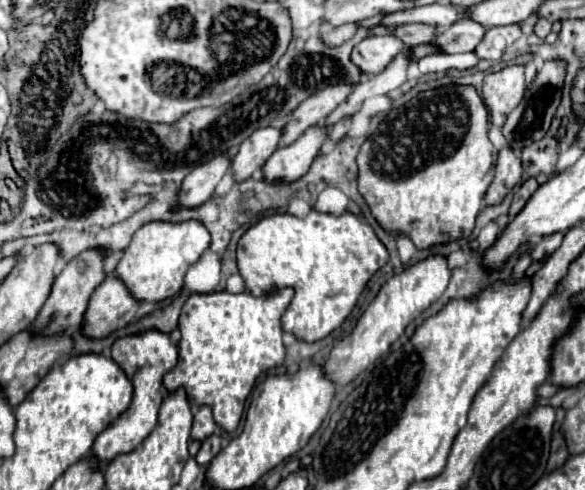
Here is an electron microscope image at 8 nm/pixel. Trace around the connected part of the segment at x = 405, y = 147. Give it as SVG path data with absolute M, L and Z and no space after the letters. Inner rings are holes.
M447 84L417 94L407 104L393 108L359 150L359 192L375 220L387 232L405 232L417 248L445 242L447 236L469 236L481 210L483 196L493 180L497 148L489 136L489 108L473 86Z

